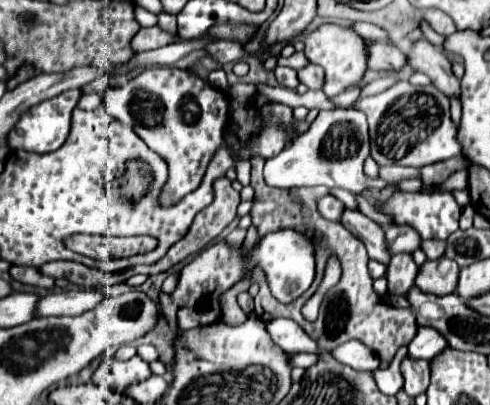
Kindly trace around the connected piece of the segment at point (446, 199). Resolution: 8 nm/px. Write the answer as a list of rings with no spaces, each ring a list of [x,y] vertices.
[[[395,191],[385,203],[379,205],[377,209],[383,215],[391,217],[393,225],[409,225],[413,227],[421,239],[447,239],[451,233],[459,229],[459,217],[461,217],[461,207],[453,199],[453,193],[449,191]]]

